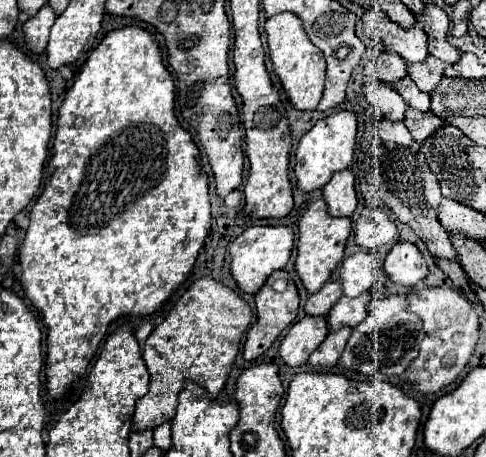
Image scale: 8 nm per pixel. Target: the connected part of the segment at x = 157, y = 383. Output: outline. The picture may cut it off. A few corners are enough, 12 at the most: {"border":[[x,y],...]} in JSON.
{"border":[[196,280],[144,342],[132,432],[170,422],[186,380],[214,400],[252,310]]}

